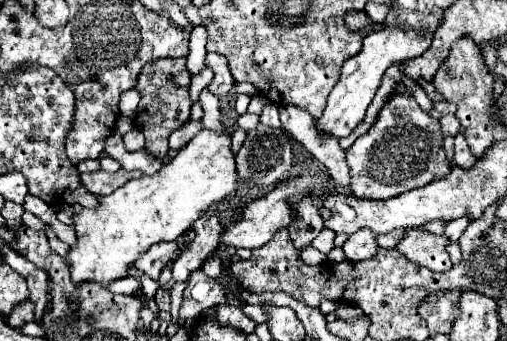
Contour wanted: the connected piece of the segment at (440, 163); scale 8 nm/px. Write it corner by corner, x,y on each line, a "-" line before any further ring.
410,94
390,98
372,128
346,150
352,194
358,198
386,200
412,188
420,188
436,178
444,178
450,172
450,162
444,154
442,140
440,122
424,112

